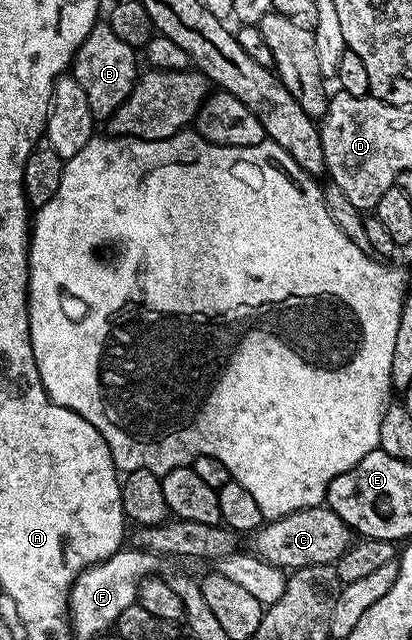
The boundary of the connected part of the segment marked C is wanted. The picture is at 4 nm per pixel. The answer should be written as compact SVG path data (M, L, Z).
M321 505L265 522L263 527L255 531L251 539L251 550L262 561L275 567L295 569L319 563L335 564L336 559L342 557L342 553L346 553L346 549L352 546L354 533L346 525L346 521L338 517L338 513L334 513L326 505Z

